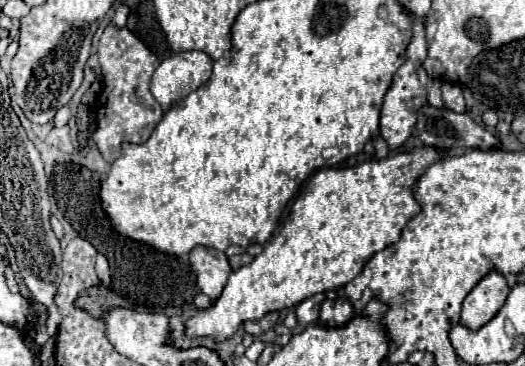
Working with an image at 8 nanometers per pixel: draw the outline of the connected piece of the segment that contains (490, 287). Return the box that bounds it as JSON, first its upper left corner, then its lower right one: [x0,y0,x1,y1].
[461,271,509,331]

